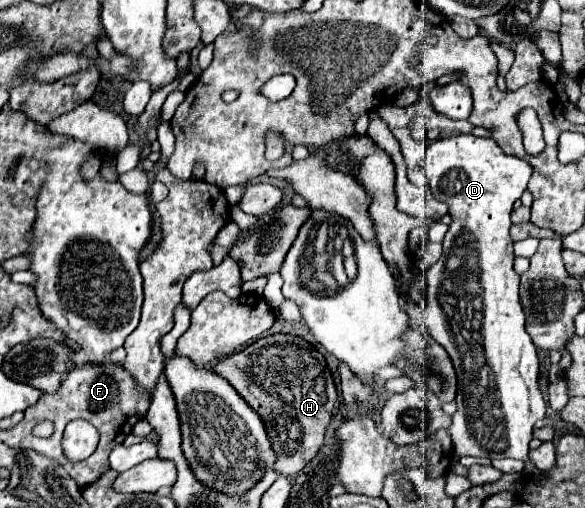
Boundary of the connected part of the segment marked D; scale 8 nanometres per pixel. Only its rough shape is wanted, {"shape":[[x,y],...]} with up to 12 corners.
{"shape":[[429,143],[453,217],[425,325],[459,379],[455,455],[529,461],[547,403],[509,235],[533,169]]}

